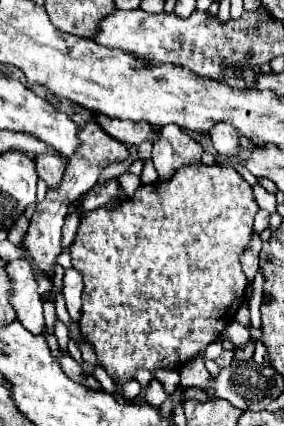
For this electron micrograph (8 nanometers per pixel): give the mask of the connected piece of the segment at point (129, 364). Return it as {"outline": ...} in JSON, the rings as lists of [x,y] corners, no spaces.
{"outline":[[[190,164],[182,170],[178,170],[168,182],[160,182],[160,184],[142,184],[132,198],[126,198],[120,204],[112,204],[112,206],[100,206],[92,212],[86,212],[80,220],[76,238],[72,242],[72,266],[78,268],[84,276],[84,292],[82,292],[82,316],[78,320],[80,326],[80,334],[82,338],[94,348],[96,356],[98,356],[98,364],[106,368],[108,376],[114,382],[126,384],[134,380],[134,374],[140,368],[146,368],[150,372],[168,368],[168,370],[176,370],[178,366],[182,366],[184,362],[196,358],[200,352],[206,350],[208,344],[216,342],[222,338],[222,330],[234,320],[236,310],[240,308],[240,304],[244,302],[244,292],[248,286],[248,280],[242,272],[242,264],[240,264],[240,254],[246,250],[250,238],[252,238],[252,224],[254,224],[254,216],[258,212],[258,204],[252,192],[252,186],[230,166],[206,166],[206,164]]]}

